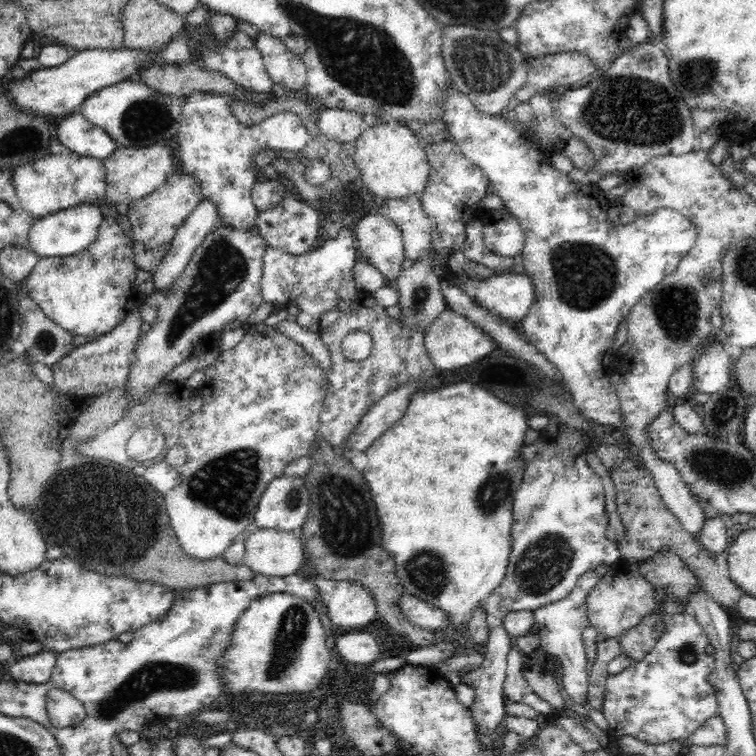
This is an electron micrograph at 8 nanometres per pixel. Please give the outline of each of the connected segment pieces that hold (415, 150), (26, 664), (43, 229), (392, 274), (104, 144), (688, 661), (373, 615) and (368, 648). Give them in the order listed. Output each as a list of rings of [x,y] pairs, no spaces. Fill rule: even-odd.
[[[398,122],[378,123],[373,128],[366,128],[354,146],[356,171],[360,172],[364,187],[372,194],[385,200],[408,198],[417,193],[421,194],[428,185],[428,157],[424,146],[408,127]]]
[[[45,649],[34,656],[17,657],[7,666],[9,677],[27,683],[44,684],[50,680],[58,658],[58,653]]]
[[[86,203],[72,205],[54,214],[35,219],[27,236],[28,249],[38,257],[72,256],[87,248],[96,240],[103,216],[99,205]]]
[[[376,212],[367,214],[362,220],[359,220],[356,228],[353,229],[353,233],[355,234],[355,243],[359,257],[375,266],[382,275],[394,283],[404,270],[402,262],[406,259],[402,231],[383,214]]]
[[[79,113],[64,116],[60,124],[55,124],[54,136],[63,146],[89,160],[103,161],[118,148],[102,128],[91,124]]]
[[[669,595],[663,601],[661,614],[665,620],[666,631],[658,642],[655,642],[652,650],[642,658],[642,662],[630,664],[622,672],[610,674],[606,679],[606,694],[601,712],[610,723],[608,732],[618,739],[628,735],[648,744],[687,741],[708,718],[719,714],[717,690],[709,681],[709,676],[716,670],[716,656],[706,652],[710,637],[704,633],[704,628],[696,621],[694,614],[680,607],[676,597]]]
[[[314,578],[320,599],[328,607],[328,617],[334,627],[342,630],[360,630],[378,620],[378,609],[373,595],[354,581],[331,581]]]
[[[350,632],[338,636],[336,650],[342,659],[351,665],[364,665],[374,662],[380,655],[380,642],[372,632]]]

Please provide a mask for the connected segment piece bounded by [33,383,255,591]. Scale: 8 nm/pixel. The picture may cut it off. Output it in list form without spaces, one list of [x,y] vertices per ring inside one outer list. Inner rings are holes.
[[[124,383],[112,392],[106,392],[90,401],[83,407],[80,416],[75,420],[70,434],[62,442],[61,459],[56,474],[43,486],[37,498],[37,508],[34,520],[42,533],[48,547],[60,546],[64,555],[78,560],[86,570],[91,570],[106,576],[122,576],[132,580],[153,581],[166,586],[173,591],[179,589],[193,590],[216,585],[220,582],[252,580],[255,572],[246,565],[232,565],[222,556],[198,560],[184,552],[166,512],[166,504],[162,494],[144,494],[142,476],[134,476],[130,468],[118,466],[106,459],[93,459],[77,452],[77,446],[95,434],[110,428],[124,415],[128,408],[127,385]],[[160,520],[166,522],[166,532],[160,532]]]

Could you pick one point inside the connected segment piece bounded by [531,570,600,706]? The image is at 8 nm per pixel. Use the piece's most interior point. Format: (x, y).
(559, 625)

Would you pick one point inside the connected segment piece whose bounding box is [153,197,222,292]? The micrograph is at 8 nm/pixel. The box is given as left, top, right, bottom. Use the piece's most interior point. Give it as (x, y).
(204, 218)

